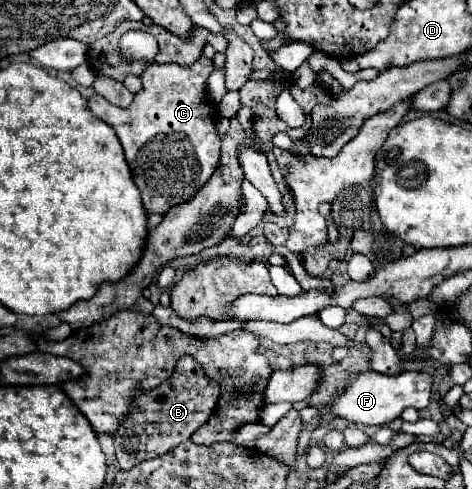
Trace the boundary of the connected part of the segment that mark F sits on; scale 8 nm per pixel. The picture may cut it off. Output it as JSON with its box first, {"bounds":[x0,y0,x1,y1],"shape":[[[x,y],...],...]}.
{"bounds":[330,370,432,426],"shape":[[[364,370],[362,374],[354,374],[350,386],[336,398],[330,406],[334,414],[346,418],[352,424],[364,426],[384,426],[392,420],[400,418],[404,408],[424,410],[430,402],[432,394],[432,376],[426,372],[402,372],[398,376],[382,376],[372,370]]]}

